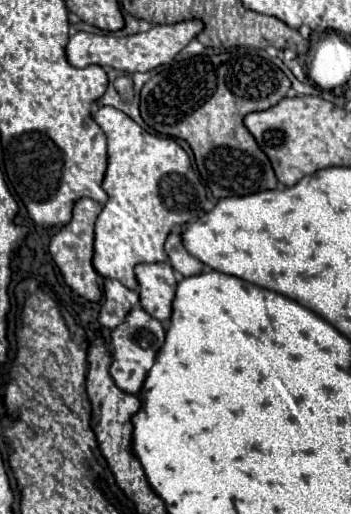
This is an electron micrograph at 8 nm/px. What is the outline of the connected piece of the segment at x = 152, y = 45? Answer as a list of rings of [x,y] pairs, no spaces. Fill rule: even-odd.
[[[199,19],[181,21],[181,23],[173,23],[173,25],[155,25],[153,29],[145,31],[145,33],[135,33],[129,37],[79,31],[69,39],[65,53],[67,53],[67,61],[71,61],[73,67],[101,65],[101,67],[113,67],[113,69],[119,69],[125,73],[145,73],[159,65],[171,63],[175,59],[175,55],[181,49],[185,49],[201,31],[203,31],[203,23]]]

